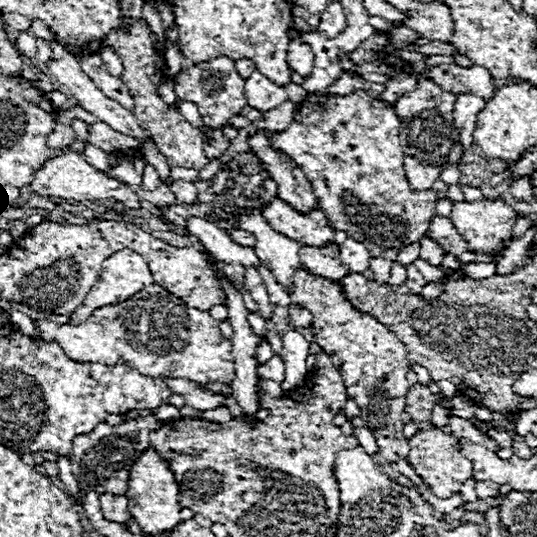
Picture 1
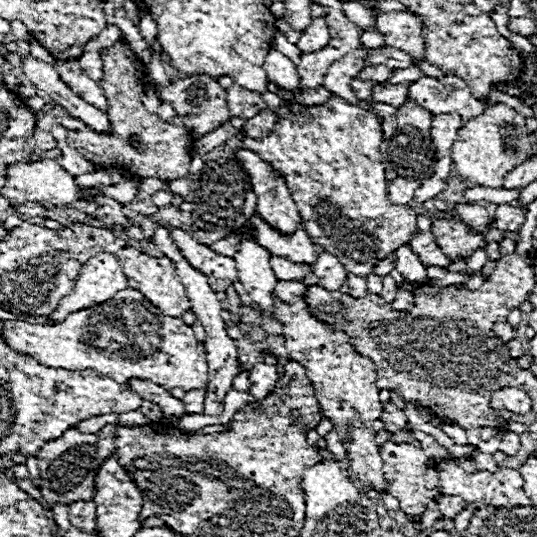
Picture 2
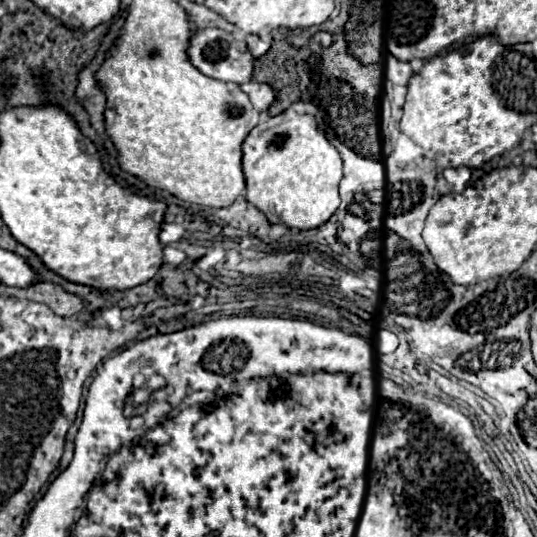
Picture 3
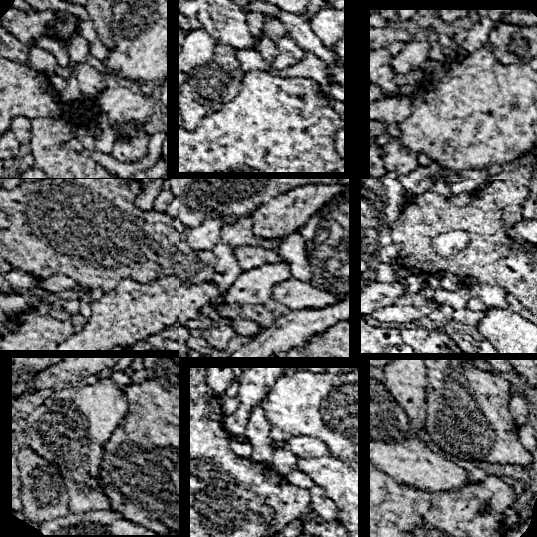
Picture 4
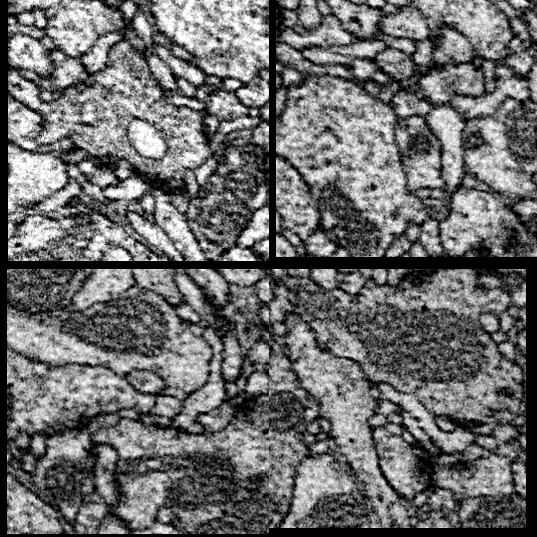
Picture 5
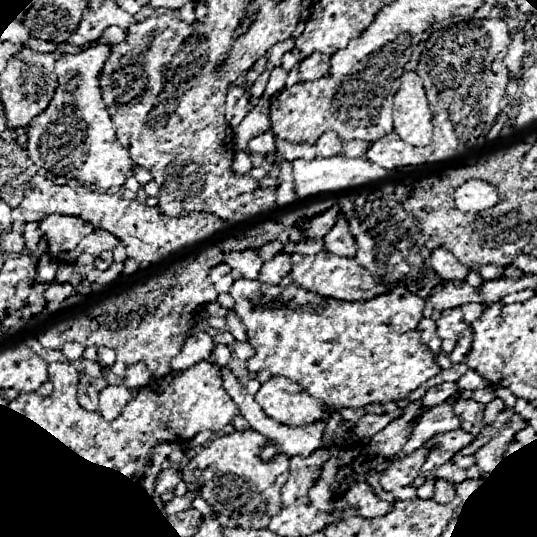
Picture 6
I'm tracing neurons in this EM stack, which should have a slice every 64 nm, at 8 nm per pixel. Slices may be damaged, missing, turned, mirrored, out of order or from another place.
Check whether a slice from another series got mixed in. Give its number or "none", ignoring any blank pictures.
3

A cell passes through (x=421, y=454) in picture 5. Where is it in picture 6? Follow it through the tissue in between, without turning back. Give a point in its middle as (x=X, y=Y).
(x=67, y=236)

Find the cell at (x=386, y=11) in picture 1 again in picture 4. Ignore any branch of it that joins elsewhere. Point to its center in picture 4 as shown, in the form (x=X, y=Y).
(x=374, y=19)

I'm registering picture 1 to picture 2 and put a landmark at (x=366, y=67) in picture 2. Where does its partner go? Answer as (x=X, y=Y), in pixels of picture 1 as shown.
(x=385, y=53)

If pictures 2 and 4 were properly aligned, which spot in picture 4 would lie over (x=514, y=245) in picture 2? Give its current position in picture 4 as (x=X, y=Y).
(x=73, y=101)

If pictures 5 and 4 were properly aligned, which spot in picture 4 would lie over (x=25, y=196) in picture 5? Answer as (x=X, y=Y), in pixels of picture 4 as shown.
(x=522, y=368)

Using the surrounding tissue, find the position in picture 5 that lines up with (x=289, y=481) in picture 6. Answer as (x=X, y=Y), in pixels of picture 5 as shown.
(x=480, y=109)

